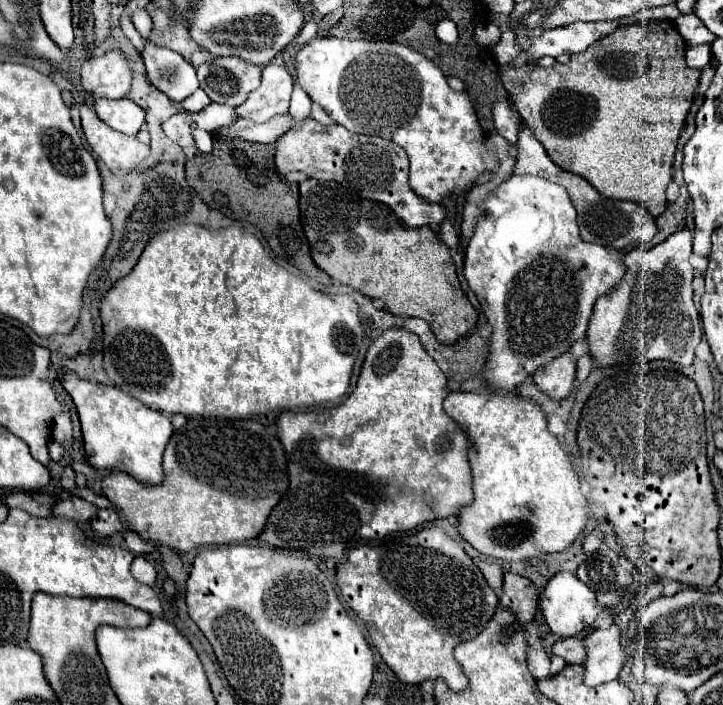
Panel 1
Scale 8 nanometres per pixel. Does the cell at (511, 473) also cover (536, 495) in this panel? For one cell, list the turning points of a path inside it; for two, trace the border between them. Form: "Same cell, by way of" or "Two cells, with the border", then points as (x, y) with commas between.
Same cell, by way of (518, 490), (534, 489)

